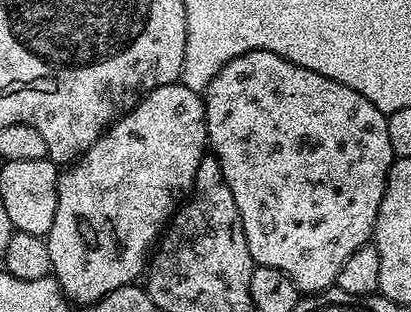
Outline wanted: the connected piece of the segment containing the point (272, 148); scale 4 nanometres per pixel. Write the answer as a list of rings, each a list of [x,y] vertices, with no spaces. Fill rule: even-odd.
[[[262,49],[247,51],[226,63],[204,89],[203,100],[207,145],[212,156],[217,158],[219,167],[223,167],[223,179],[227,179],[227,187],[231,187],[231,195],[235,195],[235,207],[239,207],[239,215],[243,219],[243,231],[247,235],[247,247],[251,251],[254,266],[275,267],[283,271],[305,295],[322,293],[324,289],[334,288],[339,271],[343,271],[343,263],[347,263],[347,259],[359,247],[370,244],[373,236],[379,203],[385,190],[385,180],[395,160],[391,138],[387,136],[386,114],[381,113],[379,107],[375,107],[375,103],[363,99],[359,91],[343,83],[335,83],[335,79],[327,79],[327,75],[307,71],[307,67],[299,67],[271,51]]]

